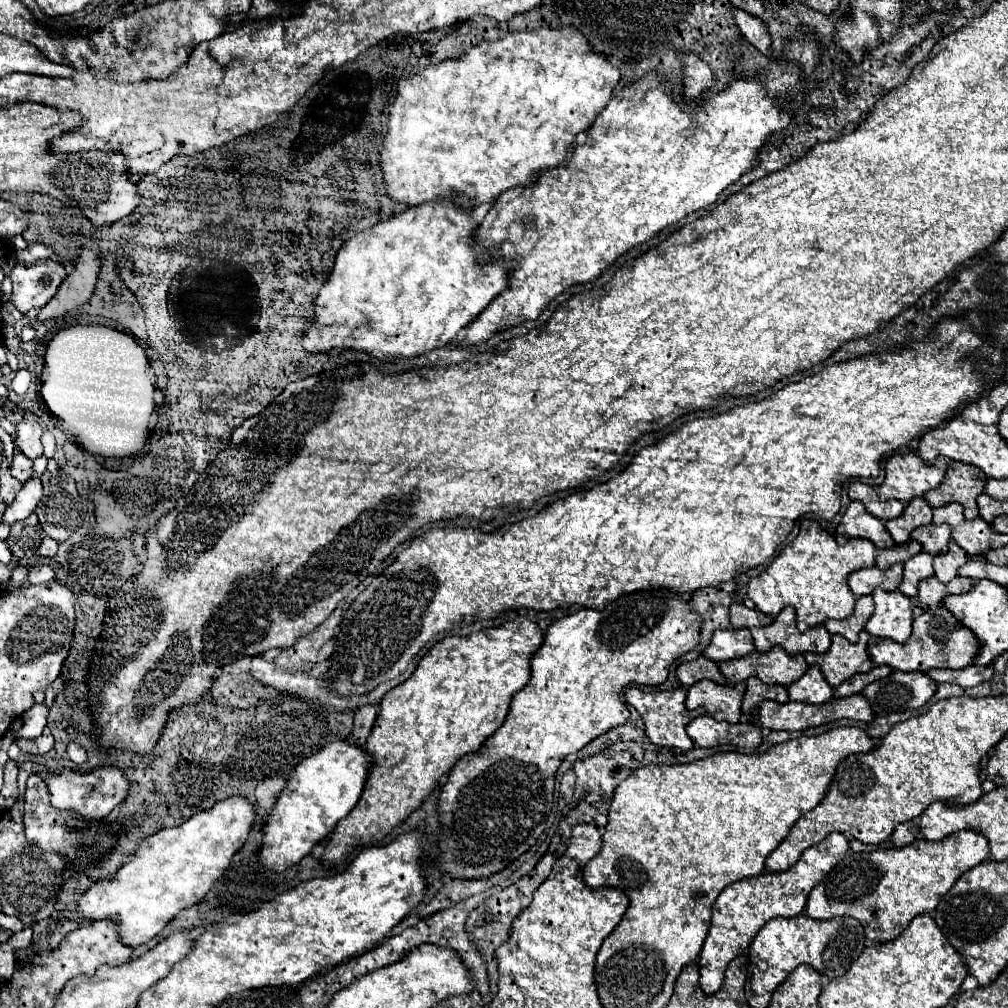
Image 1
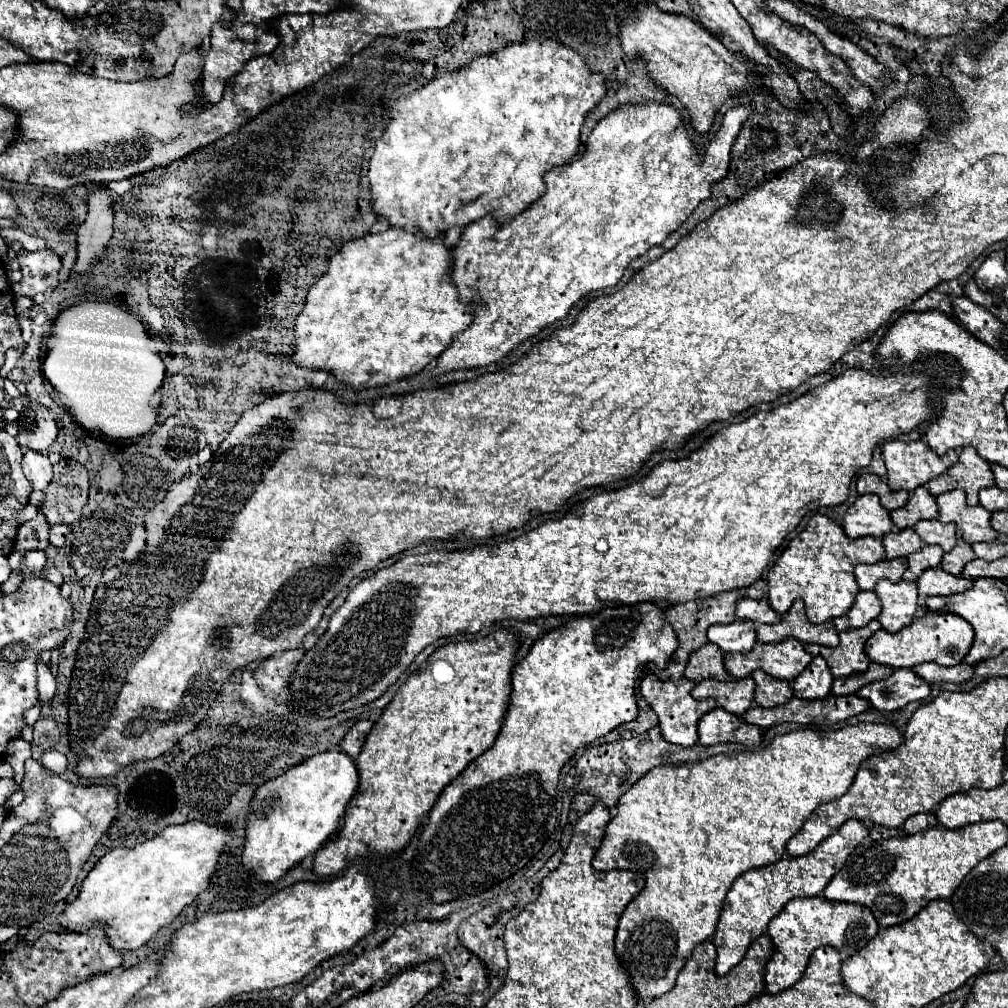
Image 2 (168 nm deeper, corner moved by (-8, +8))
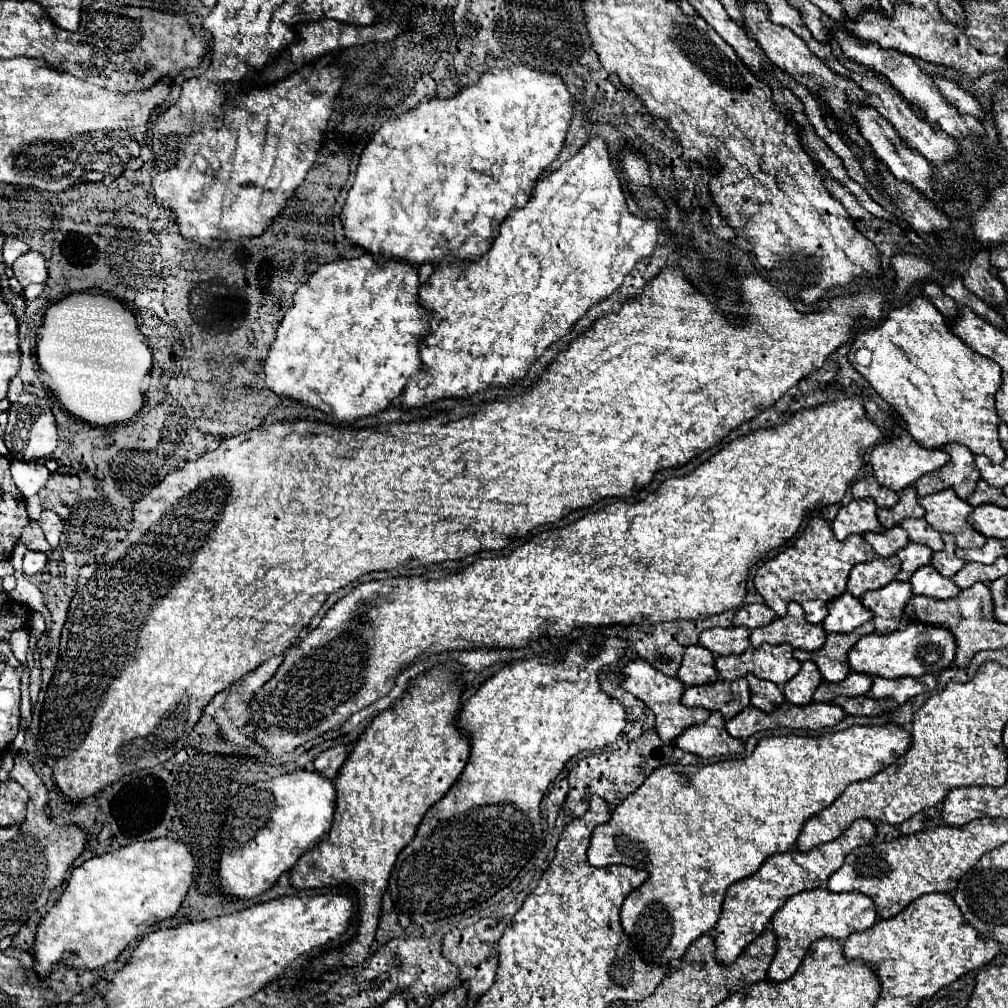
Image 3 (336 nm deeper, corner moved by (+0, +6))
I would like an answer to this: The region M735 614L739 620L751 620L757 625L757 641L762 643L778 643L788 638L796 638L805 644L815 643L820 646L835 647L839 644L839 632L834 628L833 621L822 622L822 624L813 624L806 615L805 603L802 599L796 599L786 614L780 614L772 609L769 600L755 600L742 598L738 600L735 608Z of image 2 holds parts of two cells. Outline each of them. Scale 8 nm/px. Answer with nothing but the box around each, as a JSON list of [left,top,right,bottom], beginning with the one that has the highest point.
[[735,598,782,626],[757,599,839,647]]

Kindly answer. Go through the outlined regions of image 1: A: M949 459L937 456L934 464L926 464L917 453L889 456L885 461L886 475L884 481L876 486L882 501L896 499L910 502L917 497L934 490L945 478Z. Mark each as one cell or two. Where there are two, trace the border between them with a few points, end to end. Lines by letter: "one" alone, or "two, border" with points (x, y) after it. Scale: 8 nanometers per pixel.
A: one

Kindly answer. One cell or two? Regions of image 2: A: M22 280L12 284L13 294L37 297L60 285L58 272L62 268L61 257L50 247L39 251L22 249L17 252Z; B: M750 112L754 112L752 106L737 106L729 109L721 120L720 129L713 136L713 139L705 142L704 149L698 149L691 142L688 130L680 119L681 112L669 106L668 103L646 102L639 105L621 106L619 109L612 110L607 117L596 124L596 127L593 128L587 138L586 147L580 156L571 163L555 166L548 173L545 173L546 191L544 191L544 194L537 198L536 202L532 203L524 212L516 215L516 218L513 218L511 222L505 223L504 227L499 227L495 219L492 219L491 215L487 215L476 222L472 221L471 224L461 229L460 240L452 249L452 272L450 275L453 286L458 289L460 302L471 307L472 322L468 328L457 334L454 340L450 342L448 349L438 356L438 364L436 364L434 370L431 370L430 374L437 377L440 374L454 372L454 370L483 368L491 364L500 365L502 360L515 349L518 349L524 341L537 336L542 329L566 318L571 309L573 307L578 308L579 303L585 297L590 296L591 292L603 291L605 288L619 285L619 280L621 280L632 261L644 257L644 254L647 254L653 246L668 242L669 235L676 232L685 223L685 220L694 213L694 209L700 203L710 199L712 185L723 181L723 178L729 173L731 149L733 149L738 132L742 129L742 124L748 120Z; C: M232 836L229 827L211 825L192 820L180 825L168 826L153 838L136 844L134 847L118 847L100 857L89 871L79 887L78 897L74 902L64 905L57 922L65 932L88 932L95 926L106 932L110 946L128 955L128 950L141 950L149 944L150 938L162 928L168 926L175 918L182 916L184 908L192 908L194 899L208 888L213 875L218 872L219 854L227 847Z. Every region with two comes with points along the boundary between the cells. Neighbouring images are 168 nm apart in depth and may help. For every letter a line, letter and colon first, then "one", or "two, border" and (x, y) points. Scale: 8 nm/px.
A: one
B: one
C: one

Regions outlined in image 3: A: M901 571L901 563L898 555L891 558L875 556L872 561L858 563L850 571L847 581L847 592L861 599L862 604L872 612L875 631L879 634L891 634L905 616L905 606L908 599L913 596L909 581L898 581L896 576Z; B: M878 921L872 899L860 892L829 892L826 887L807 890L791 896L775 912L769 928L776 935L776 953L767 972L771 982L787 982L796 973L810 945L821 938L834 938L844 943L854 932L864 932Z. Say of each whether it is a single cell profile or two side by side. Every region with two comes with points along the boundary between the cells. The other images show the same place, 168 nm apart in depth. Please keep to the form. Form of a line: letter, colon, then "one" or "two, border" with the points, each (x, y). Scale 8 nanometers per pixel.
A: two, border (895, 579), (881, 587), (866, 591), (861, 598)
B: one

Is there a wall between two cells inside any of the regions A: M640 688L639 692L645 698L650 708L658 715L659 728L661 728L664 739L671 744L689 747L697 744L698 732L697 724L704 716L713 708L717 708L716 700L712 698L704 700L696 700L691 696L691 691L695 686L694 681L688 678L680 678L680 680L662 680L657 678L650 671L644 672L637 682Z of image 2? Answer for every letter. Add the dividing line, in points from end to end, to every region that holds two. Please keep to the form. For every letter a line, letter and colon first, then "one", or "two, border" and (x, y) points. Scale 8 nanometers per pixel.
A: one

